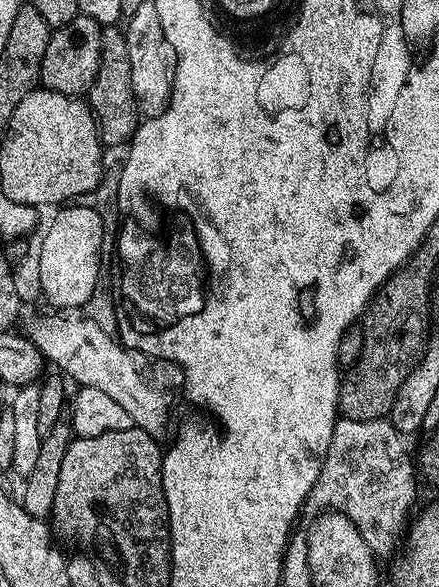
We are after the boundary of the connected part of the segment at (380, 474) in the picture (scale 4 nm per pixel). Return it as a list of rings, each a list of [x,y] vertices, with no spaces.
[[[338,418],[323,469],[307,500],[310,508],[338,511],[347,516],[380,558],[396,549],[417,493],[417,467],[403,442],[400,432],[386,418],[371,421]]]

